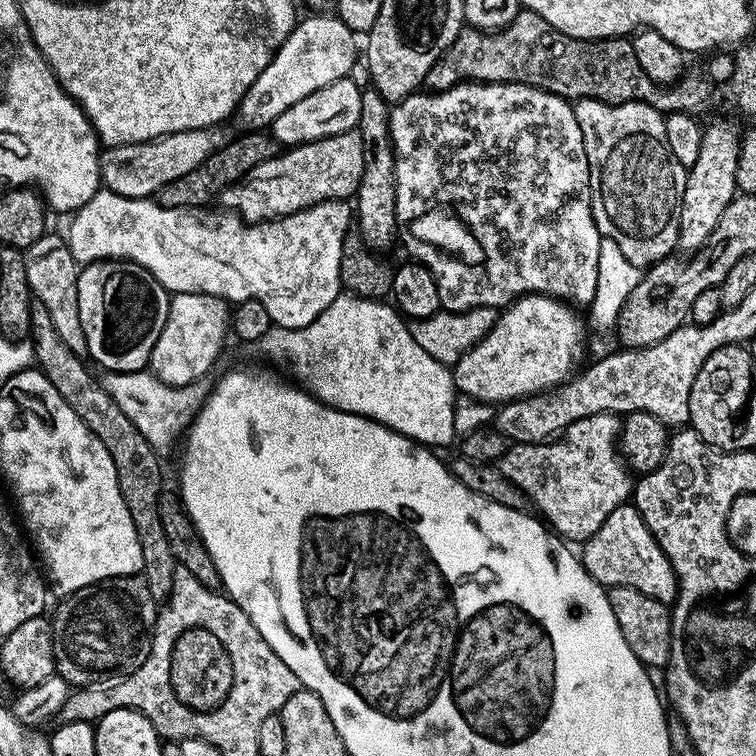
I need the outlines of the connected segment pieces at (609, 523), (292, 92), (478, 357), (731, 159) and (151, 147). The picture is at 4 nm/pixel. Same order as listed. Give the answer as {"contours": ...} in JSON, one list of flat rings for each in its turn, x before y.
{"contours":[[[635,503,620,504,594,530,590,539,583,541,582,563,588,575,594,577,605,589,618,586,630,586,634,590,642,590,642,594,650,594,650,598,658,598,658,602,671,605,676,599,676,575,658,542,650,534,642,514]],[[312,14,309,20,301,19,266,70,258,74,254,86,240,99,238,117,243,127,267,129,282,110,290,110,294,102,302,102,306,94,314,94,314,90,322,90,322,86,330,86,330,82,345,79,356,64,356,40,354,33,335,15]],[[520,296,501,311,487,335,453,365,457,391,480,402,505,404,549,391,568,380,580,346,580,324,574,312,571,305,553,296]],[[716,120,703,129,702,150,698,150,698,162,688,169,686,190,682,194,680,207,679,251,691,254,698,251,710,238,722,210,737,195,735,171,738,170,738,158,741,141,741,129,736,129,728,120]],[[217,126,182,130,169,136,161,136,158,140,149,140,146,144,123,144,113,148,105,147,100,154,100,178,103,187,109,192,126,198,152,198,159,193,166,182,174,182,174,178,182,178,182,174,190,174,210,154,221,148,226,142,225,129]]]}

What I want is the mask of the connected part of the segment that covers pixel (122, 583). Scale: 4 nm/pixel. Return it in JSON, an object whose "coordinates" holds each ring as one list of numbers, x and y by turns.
{"coordinates":[[143,575,115,576,92,584,77,592,69,592,56,608,56,616,51,617,56,675,70,686,102,684,123,678,136,671,152,649,152,631,156,629,158,605,150,598,150,586,146,586]]}

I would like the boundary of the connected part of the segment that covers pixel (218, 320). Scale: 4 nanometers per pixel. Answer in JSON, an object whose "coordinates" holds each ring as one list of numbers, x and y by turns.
{"coordinates":[[175,293,168,305,166,326,154,342,154,350,148,359,150,371,170,386,186,386,205,379,204,375,216,364,224,339,230,336,229,301,210,294]]}

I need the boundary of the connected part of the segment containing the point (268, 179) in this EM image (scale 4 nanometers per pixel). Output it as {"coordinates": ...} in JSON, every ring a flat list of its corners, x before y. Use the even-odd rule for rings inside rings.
{"coordinates":[[359,131,343,132,327,136,321,140,312,140,309,144,298,144,281,151,274,158,262,162,262,166,254,166,238,182,223,188,218,200,227,211,236,213,241,220,250,224,260,224,264,220,274,220,277,216,289,216,295,212,306,210,315,204,327,200,347,201,355,197,358,186,362,182,362,138]]}

